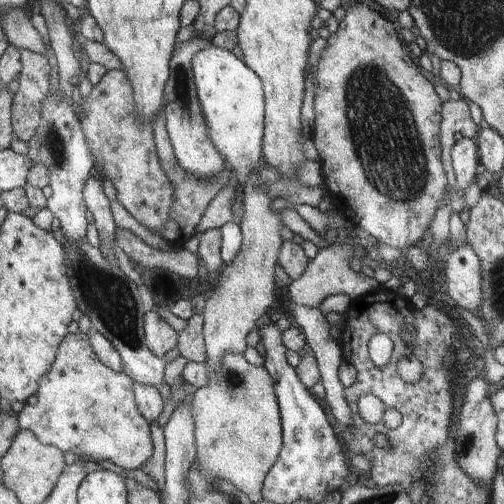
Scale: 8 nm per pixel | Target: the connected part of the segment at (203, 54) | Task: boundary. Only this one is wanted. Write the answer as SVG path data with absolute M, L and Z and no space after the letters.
M213 44L196 52L191 63L210 140L229 168L238 174L239 186L244 186L252 168L263 161L265 98L262 81L231 51Z

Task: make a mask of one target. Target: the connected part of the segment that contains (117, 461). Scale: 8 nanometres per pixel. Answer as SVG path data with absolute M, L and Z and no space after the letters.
M87 333L68 334L59 344L52 366L38 380L36 404L26 402L16 414L19 428L33 432L42 444L57 446L63 453L71 450L82 461L99 462L121 472L140 469L152 454L153 442L150 424L138 410L132 382L126 374L114 372L98 360Z

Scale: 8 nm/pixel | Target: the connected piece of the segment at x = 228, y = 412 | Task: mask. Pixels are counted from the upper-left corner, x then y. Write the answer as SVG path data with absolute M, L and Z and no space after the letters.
M226 352L218 372L208 371L208 384L197 388L192 396L192 414L195 422L197 462L203 468L204 477L220 477L229 480L248 498L257 503L263 499L262 487L268 471L278 460L283 447L281 414L273 380L265 367L250 364L243 354Z

